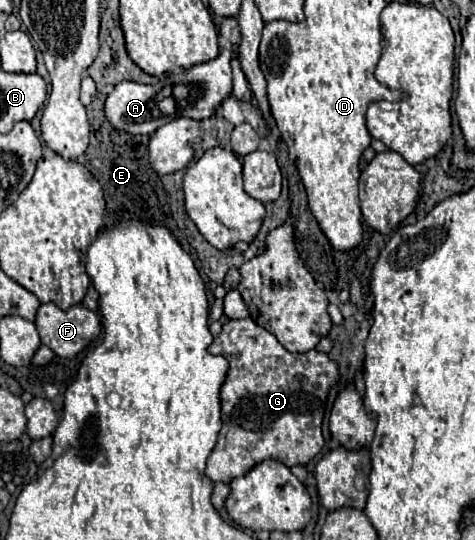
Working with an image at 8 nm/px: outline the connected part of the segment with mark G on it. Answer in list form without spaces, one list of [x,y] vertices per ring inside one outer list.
[[[251,317],[235,321],[231,319],[229,323],[225,323],[221,333],[207,347],[207,351],[211,355],[221,355],[229,361],[229,371],[223,381],[223,389],[219,391],[223,429],[219,433],[215,449],[211,451],[211,457],[207,459],[207,471],[205,471],[207,477],[213,481],[229,483],[231,479],[245,475],[253,465],[269,457],[279,459],[287,467],[307,465],[307,461],[313,459],[323,447],[323,435],[321,435],[321,421],[325,413],[323,401],[329,393],[329,387],[339,377],[337,365],[325,353],[319,351],[289,353],[275,339],[275,335],[259,327]]]

